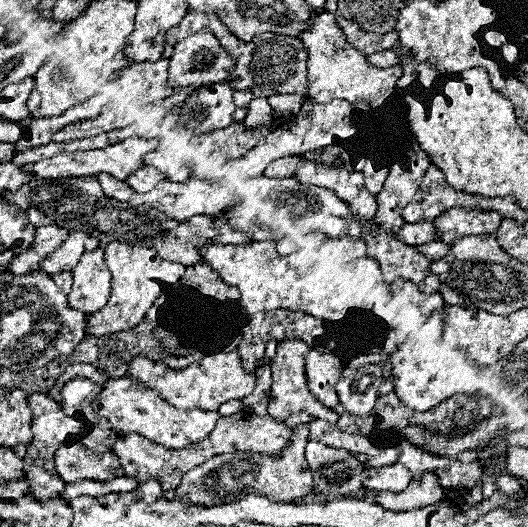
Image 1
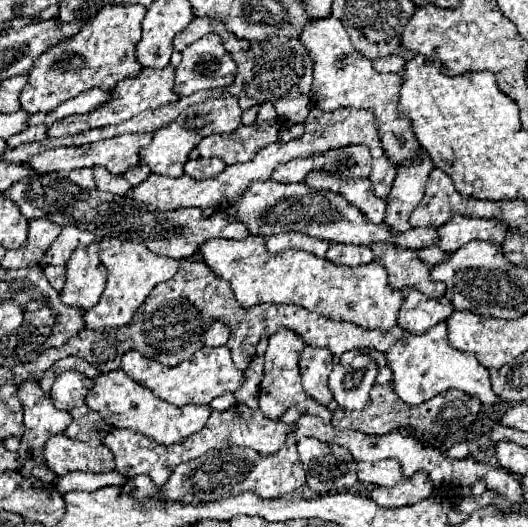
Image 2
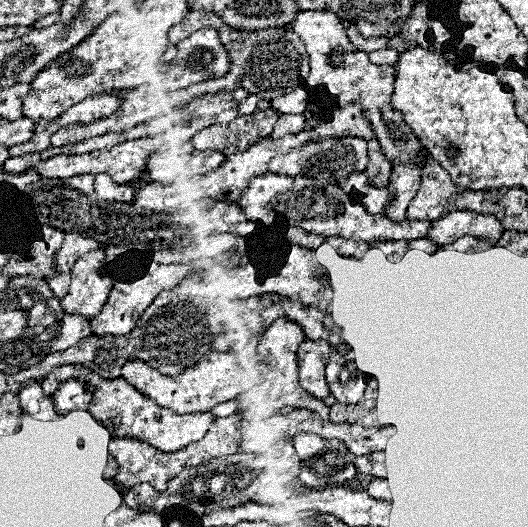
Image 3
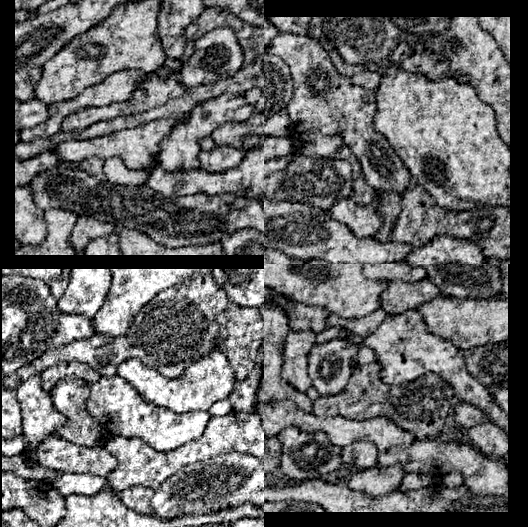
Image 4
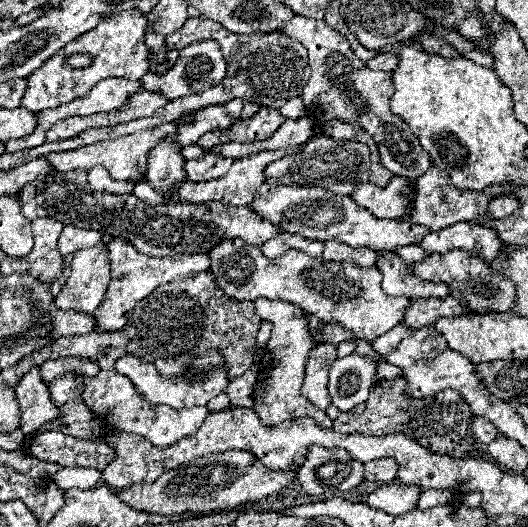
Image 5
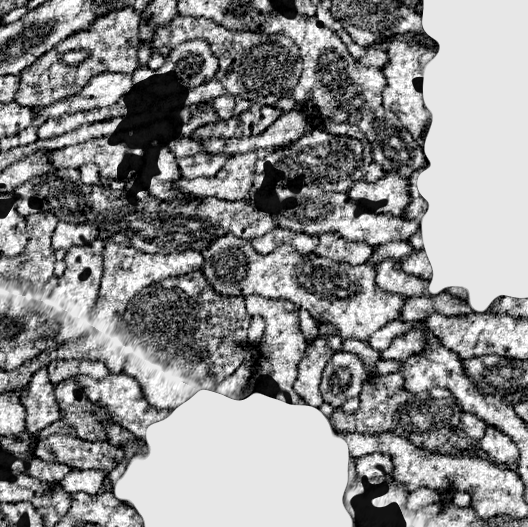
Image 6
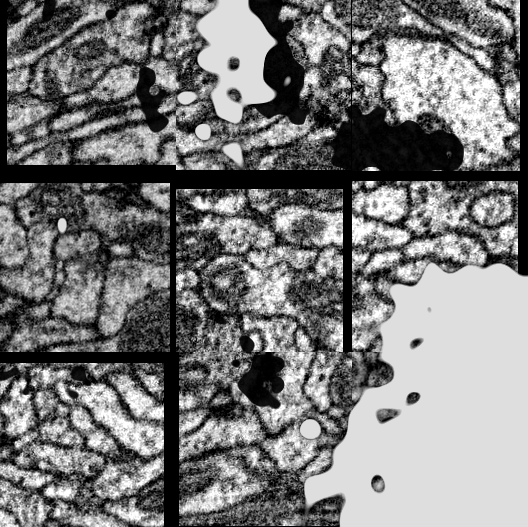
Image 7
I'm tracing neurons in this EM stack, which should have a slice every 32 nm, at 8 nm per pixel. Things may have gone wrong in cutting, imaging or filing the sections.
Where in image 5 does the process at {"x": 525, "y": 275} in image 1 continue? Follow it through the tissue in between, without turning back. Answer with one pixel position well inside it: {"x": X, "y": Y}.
{"x": 470, "y": 279}

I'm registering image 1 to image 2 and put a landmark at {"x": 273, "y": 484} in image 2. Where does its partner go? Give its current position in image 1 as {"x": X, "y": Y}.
{"x": 280, "y": 490}

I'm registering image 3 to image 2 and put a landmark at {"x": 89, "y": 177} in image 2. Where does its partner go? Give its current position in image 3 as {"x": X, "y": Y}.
{"x": 92, "y": 184}

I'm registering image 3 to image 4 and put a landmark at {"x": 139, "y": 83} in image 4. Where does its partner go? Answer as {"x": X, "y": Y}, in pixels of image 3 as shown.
{"x": 129, "y": 99}

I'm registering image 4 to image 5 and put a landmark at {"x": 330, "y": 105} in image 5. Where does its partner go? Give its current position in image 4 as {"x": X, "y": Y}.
{"x": 311, "y": 122}

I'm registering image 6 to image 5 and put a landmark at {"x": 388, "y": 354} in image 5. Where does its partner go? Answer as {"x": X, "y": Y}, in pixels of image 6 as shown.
{"x": 381, "y": 350}

